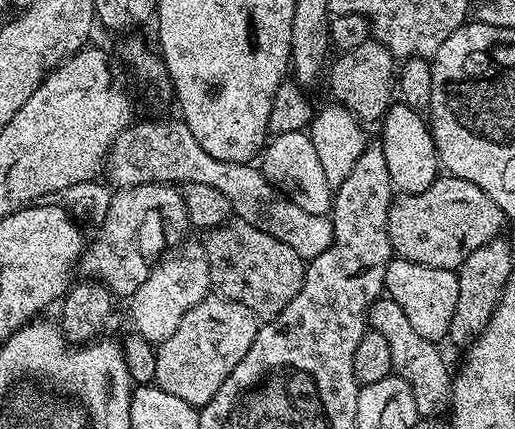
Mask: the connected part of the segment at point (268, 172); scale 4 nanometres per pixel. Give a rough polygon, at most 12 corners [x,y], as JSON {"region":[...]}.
{"region":[[306,131],[272,137],[261,171],[301,210],[330,213],[333,186]]}

